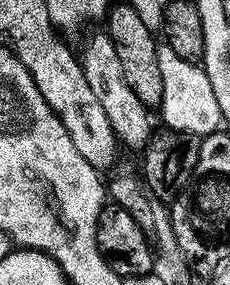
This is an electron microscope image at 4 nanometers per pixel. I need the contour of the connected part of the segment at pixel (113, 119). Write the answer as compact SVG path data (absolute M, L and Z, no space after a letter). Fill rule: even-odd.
M99 31L94 33L86 41L86 46L80 49L80 60L84 79L92 86L92 91L96 94L96 99L100 99L100 107L104 107L104 112L108 114L108 123L112 123L112 131L118 136L119 142L135 151L145 149L150 141L152 126L150 126L151 110L140 99L136 99L136 91L128 87L128 82L124 79L124 70L120 64L120 58L116 55L116 47L112 43L109 33Z

